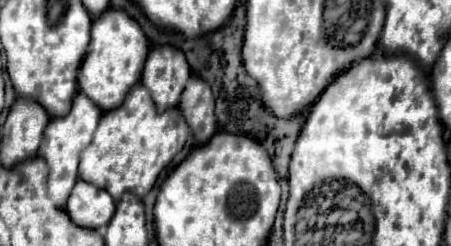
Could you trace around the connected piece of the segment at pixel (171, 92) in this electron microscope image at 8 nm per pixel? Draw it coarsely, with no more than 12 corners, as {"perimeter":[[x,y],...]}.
{"perimeter":[[173,46],[149,52],[141,82],[157,110],[179,104],[191,76]]}

